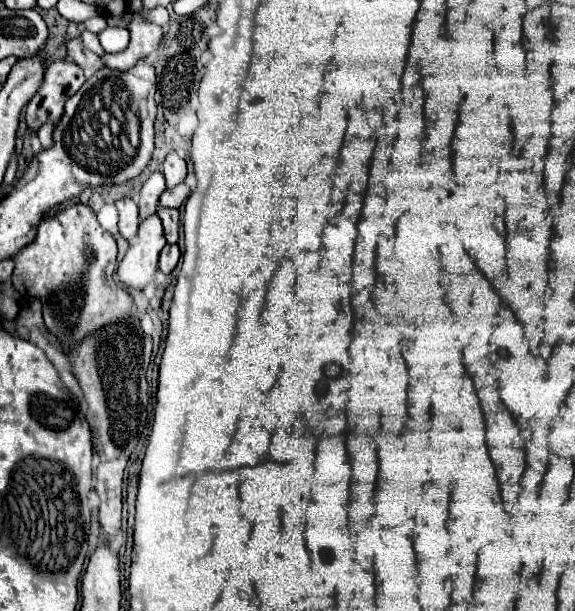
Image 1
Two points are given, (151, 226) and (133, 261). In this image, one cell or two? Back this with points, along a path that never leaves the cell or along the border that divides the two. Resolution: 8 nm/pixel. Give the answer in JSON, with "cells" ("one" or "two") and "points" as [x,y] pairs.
{"cells":"one","points":[[137,254]]}

